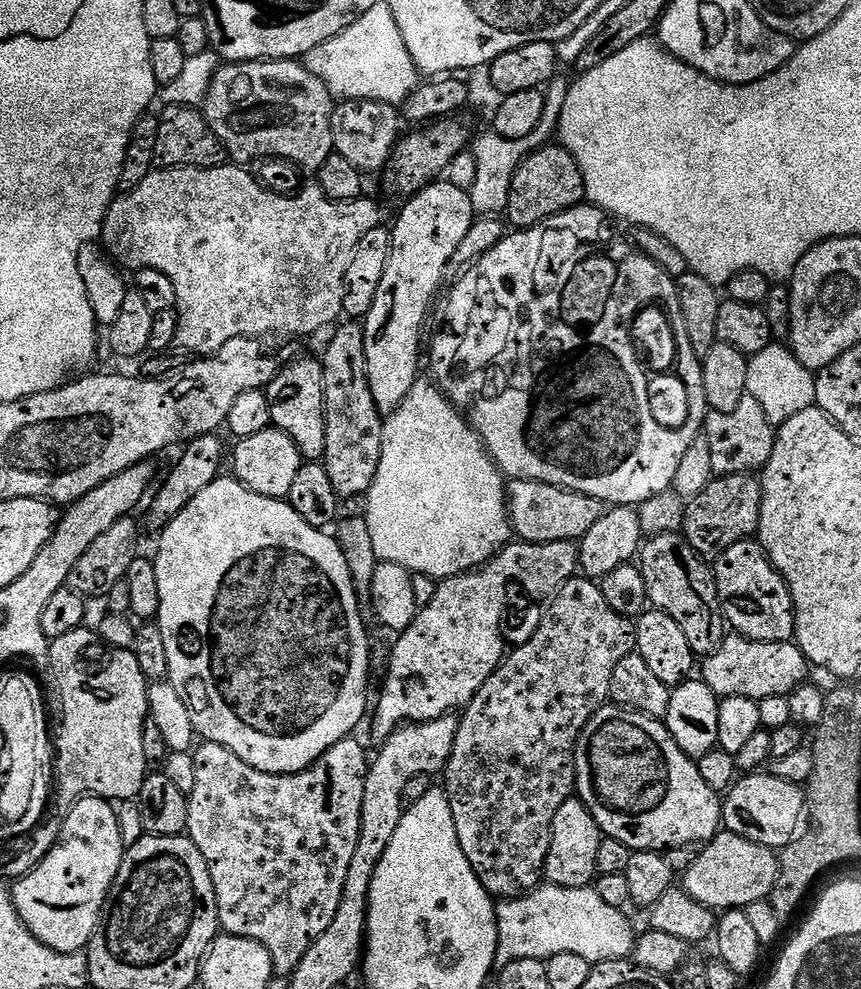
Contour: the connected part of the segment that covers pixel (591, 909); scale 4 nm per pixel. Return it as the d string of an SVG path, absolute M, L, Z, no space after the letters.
M540 886L535 890L512 899L507 902L501 903L504 905L499 905L496 908L496 929L500 932L500 942L496 950L496 964L503 966L514 962L515 960L543 960L547 961L550 958L554 958L558 954L568 954L574 955L578 958L582 958L590 965L593 966L608 966L611 960L628 960L631 957L632 949L634 947L634 935L632 936L632 928L628 925L628 920L623 915L623 911L607 908L598 898L598 894L591 887L587 888L554 888L551 886Z

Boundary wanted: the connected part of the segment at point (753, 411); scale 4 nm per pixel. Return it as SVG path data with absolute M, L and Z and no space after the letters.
M745 395L738 406L734 406L734 410L717 415L715 419L708 428L708 440L706 439L713 473L717 477L759 473L768 463L772 445L776 442L776 432L755 398Z

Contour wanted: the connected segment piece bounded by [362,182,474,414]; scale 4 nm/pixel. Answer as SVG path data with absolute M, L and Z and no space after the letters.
M433 182L422 191L416 193L407 201L408 204L400 212L400 217L396 220L396 225L391 225L390 228L390 243L386 253L384 262L384 273L382 274L382 282L378 286L378 290L372 299L372 306L368 311L368 315L363 319L362 325L364 328L364 361L362 369L364 377L367 380L370 394L373 395L373 402L376 404L376 409L381 414L389 414L399 407L400 403L411 394L412 390L417 387L416 367L420 364L420 327L424 324L424 315L428 312L428 307L432 304L432 299L436 296L436 291L440 288L440 279L444 276L444 267L449 267L454 258L454 250L458 250L458 242L462 242L462 238L466 238L466 230L470 230L470 226L474 222L474 211L469 200L469 193L456 189L447 182Z

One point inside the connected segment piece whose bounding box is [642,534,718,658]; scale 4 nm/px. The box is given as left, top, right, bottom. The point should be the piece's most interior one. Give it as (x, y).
(670, 591)

